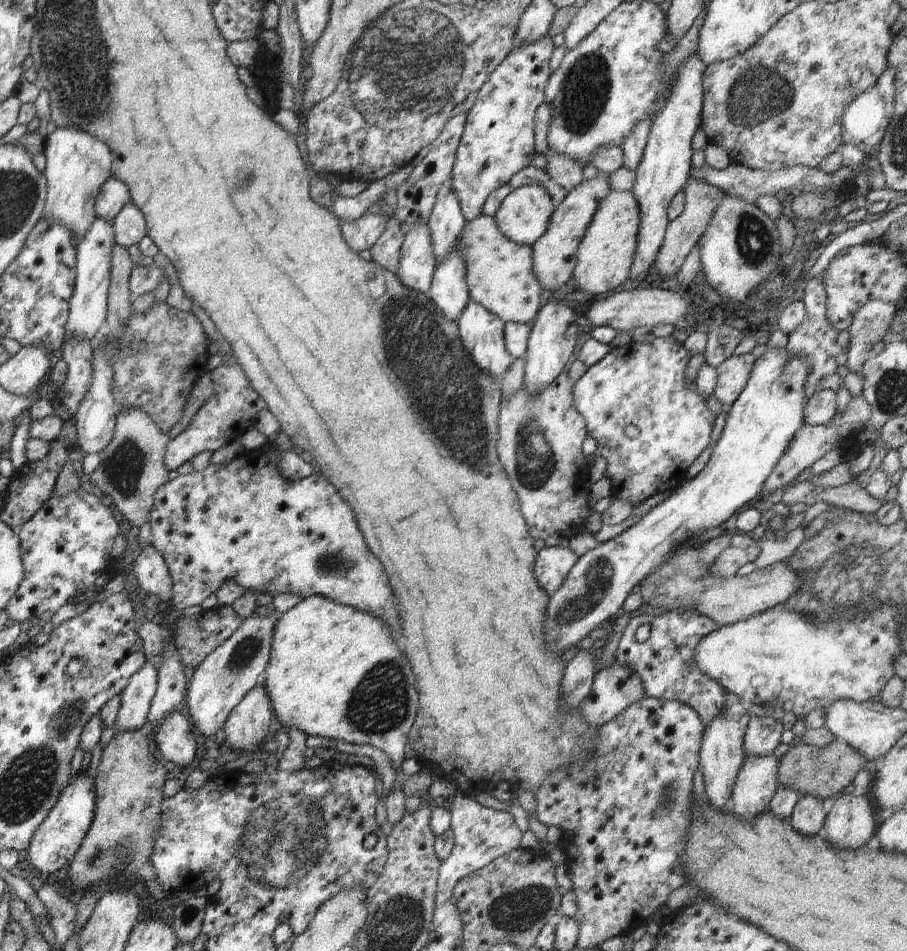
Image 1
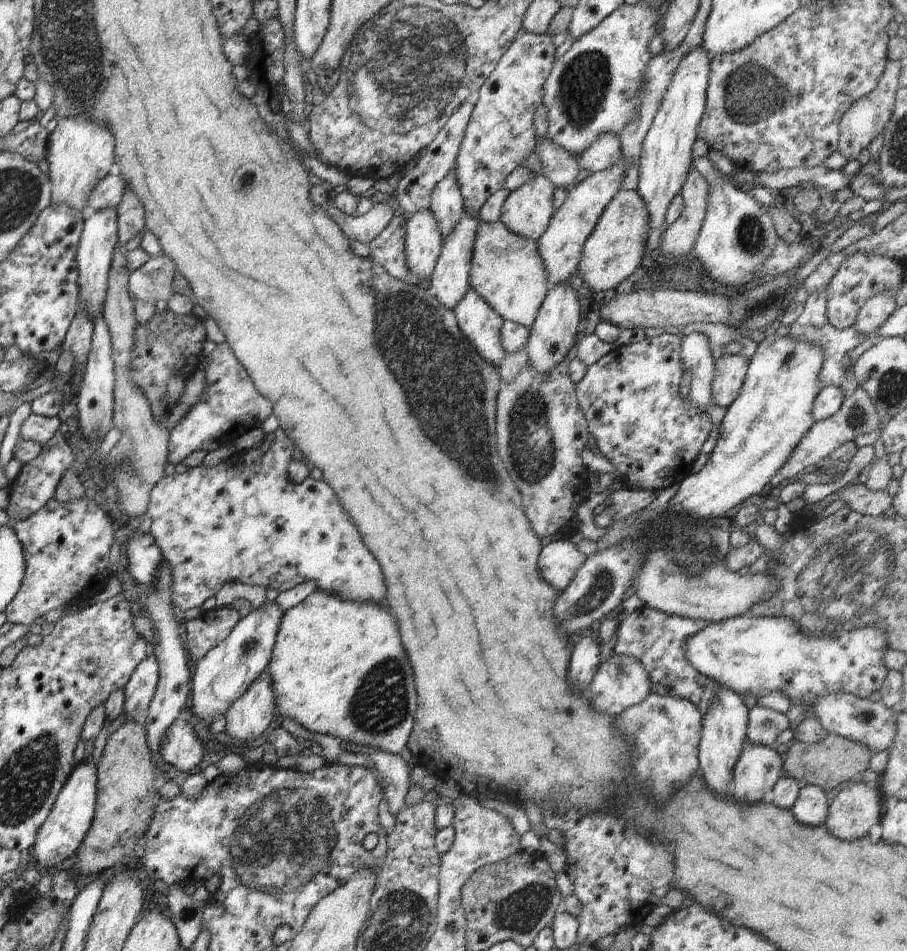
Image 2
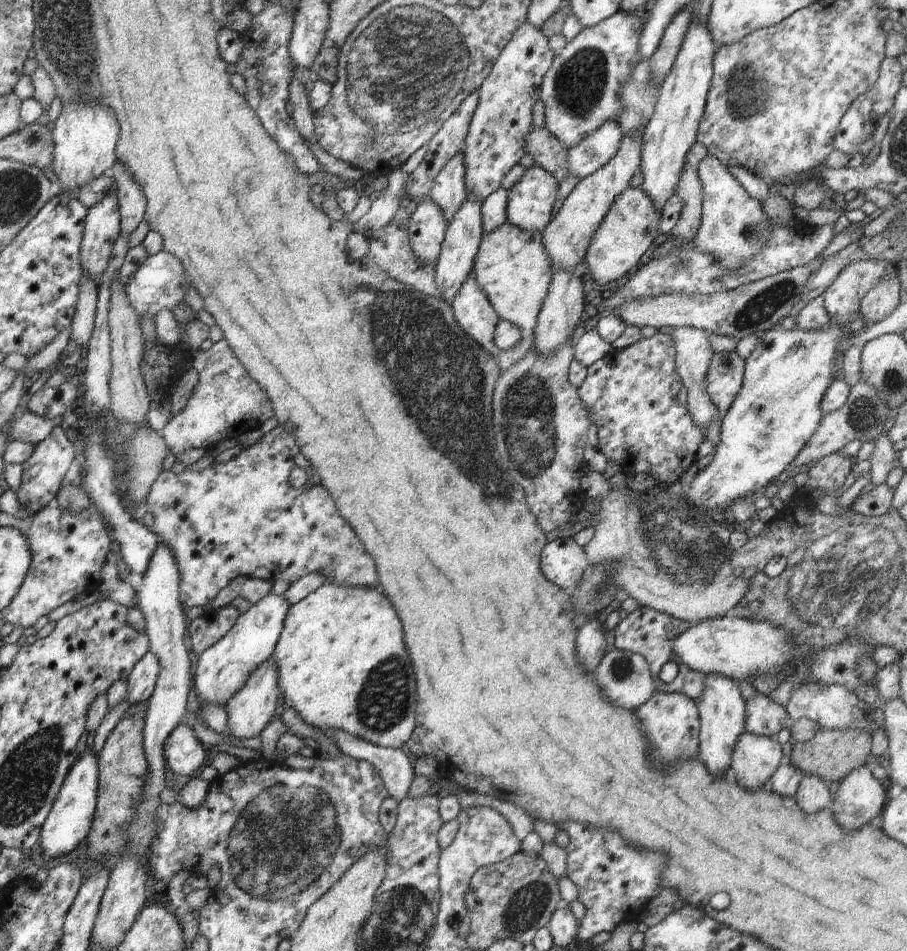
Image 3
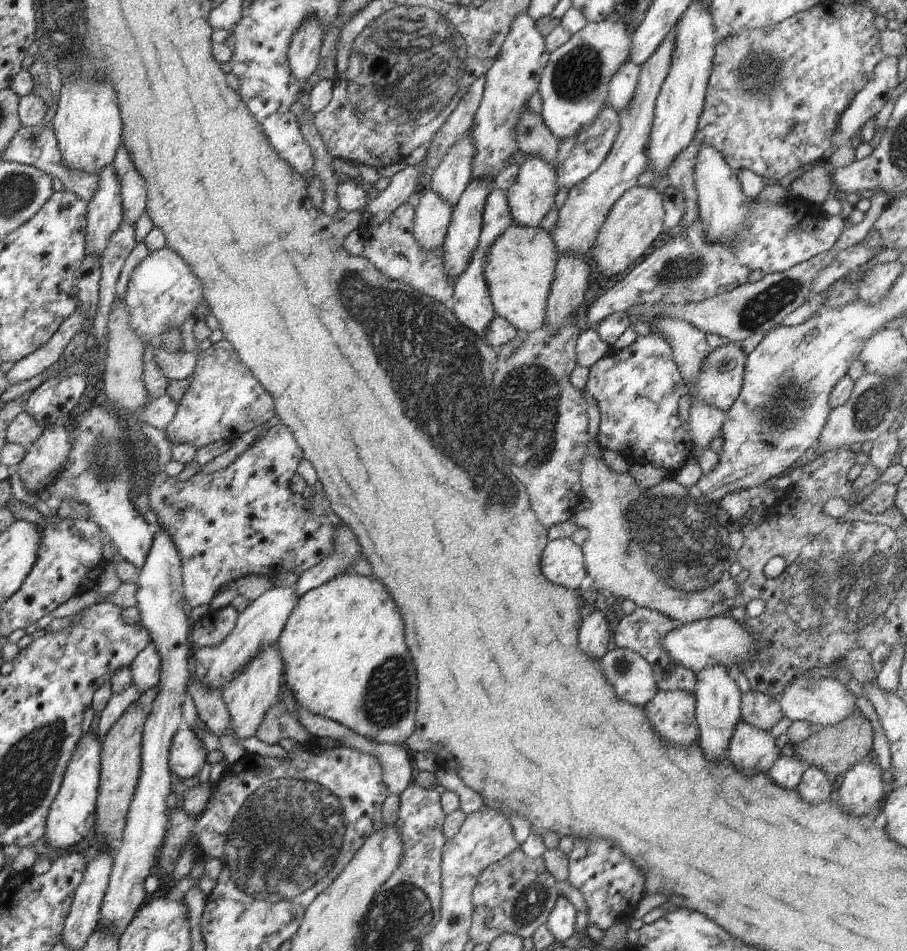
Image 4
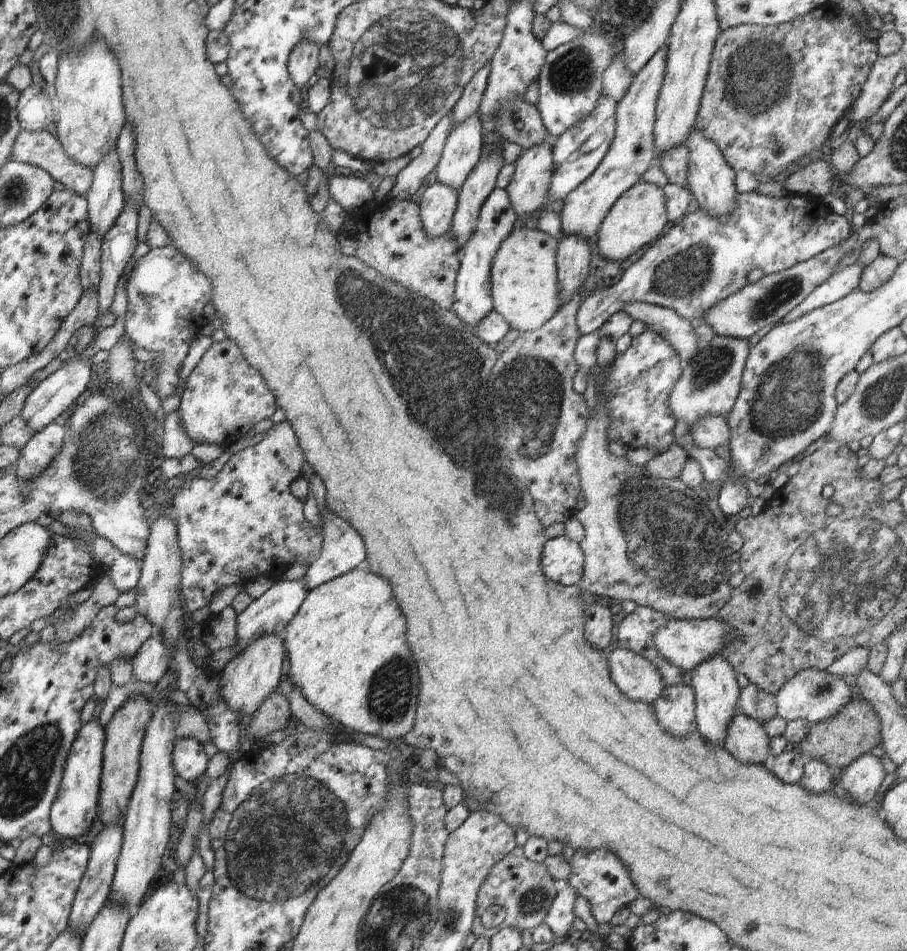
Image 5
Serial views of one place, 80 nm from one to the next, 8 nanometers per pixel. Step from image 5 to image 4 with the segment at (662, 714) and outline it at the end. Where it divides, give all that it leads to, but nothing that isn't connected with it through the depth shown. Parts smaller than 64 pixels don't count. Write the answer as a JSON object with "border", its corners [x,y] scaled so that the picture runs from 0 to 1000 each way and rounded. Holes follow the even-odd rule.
{"border":[[[727,726],[708,744],[728,778],[735,783],[760,785],[768,780],[765,729]]]}

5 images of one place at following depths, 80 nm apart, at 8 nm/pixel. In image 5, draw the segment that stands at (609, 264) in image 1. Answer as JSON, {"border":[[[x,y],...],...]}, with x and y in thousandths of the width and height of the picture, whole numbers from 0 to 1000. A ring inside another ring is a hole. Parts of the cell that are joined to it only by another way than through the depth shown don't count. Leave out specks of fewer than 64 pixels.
{"border":[[[703,191],[691,200],[670,222],[662,237],[656,260],[667,273],[688,275],[706,261],[725,251],[735,233],[731,198],[719,192]]]}

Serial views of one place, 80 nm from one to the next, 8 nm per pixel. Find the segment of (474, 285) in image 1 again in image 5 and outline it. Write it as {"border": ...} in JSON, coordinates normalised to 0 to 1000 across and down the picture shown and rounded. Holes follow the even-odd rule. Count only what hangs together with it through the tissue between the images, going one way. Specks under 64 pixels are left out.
{"border":[[[569,237],[551,256],[540,279],[544,323],[569,347],[590,348],[617,324],[612,274],[615,249]]]}

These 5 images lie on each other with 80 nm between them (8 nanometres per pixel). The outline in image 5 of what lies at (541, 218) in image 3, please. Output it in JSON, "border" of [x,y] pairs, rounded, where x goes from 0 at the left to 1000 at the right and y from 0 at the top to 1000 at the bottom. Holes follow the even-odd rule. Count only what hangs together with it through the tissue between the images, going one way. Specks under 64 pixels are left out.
{"border":[[[596,150],[583,157],[578,157],[574,164],[567,170],[568,180],[562,193],[557,199],[571,231],[587,228],[603,215],[605,196],[611,179],[607,158],[606,151]]]}

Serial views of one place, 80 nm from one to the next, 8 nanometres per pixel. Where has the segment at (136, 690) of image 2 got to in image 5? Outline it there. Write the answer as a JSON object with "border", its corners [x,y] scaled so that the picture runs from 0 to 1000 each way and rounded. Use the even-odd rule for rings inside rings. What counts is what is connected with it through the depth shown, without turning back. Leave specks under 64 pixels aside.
{"border":[[[171,664],[144,692],[147,709],[152,717],[170,720],[184,708],[187,694],[190,689],[180,671]]]}

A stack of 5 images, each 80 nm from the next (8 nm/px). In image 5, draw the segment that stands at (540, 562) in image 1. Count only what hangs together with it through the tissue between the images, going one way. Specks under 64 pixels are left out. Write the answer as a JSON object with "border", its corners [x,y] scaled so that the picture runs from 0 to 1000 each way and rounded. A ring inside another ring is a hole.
{"border":[[[624,563],[604,567],[598,577],[600,604],[619,615],[639,616],[644,592],[644,581],[639,573]]]}

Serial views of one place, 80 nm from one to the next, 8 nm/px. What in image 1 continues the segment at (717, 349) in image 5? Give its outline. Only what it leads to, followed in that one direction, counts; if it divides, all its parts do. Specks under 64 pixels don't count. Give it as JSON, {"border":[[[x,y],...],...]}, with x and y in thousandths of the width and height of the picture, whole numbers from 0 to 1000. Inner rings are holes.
{"border":[[[829,371],[808,373],[789,388],[791,403],[786,415],[802,428],[811,423],[831,387],[834,375]]]}

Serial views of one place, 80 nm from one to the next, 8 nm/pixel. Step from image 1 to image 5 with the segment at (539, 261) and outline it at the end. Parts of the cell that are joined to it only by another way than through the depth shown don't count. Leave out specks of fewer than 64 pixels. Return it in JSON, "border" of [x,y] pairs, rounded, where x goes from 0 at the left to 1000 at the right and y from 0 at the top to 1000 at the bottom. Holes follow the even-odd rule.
{"border":[[[734,46],[721,56],[721,59],[700,78],[688,103],[682,105],[678,118],[679,135],[675,151],[658,178],[622,208],[622,217],[616,226],[617,238],[614,238],[616,248],[637,247],[644,251],[657,248],[677,213],[706,191],[708,184],[721,174],[722,116],[734,78],[735,53]]]}

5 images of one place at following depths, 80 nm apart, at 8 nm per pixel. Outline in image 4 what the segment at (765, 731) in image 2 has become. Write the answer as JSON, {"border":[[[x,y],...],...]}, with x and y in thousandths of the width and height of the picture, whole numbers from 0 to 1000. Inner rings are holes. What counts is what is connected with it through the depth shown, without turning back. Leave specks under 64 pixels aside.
{"border":[[[829,726],[817,732],[817,752],[827,763],[845,770],[849,770],[863,754],[858,734]]]}

